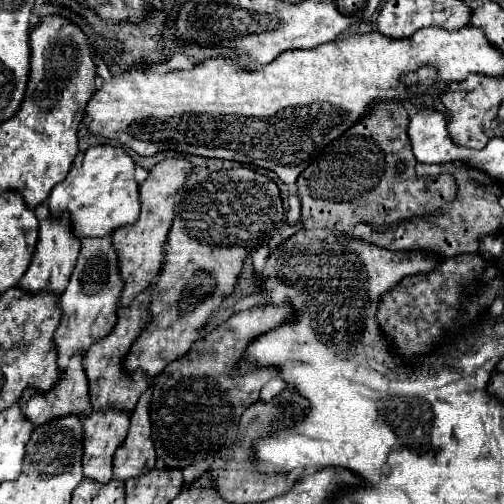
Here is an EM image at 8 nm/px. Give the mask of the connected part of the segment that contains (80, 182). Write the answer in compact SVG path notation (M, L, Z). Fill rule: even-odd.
M109 143L89 147L81 165L75 165L69 175L53 187L49 209L53 215L67 211L77 237L103 237L113 233L117 227L135 223L139 219L141 201L133 159L121 147L113 147Z

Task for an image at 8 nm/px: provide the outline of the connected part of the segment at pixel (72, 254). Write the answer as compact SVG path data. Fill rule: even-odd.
M49 215L47 219L39 221L39 227L41 229L39 229L37 249L33 253L27 273L19 281L19 287L27 289L29 293L59 293L61 295L75 267L75 259L79 255L81 243L75 241L75 237L71 237L71 229L67 229L67 221L51 221L51 215Z

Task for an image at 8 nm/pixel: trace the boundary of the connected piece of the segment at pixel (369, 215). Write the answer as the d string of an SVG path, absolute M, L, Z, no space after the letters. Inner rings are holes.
M379 101L379 105L371 105L371 113L357 121L351 129L341 133L327 149L321 161L317 161L315 169L305 169L299 175L297 187L301 197L301 223L303 229L319 229L325 227L339 235L349 235L357 223L367 223L373 227L391 225L409 217L433 213L455 197L457 185L451 175L439 175L435 179L423 179L415 173L415 157L411 151L411 143L407 137L409 113L403 105L395 105L393 101ZM399 165L405 165L405 171L399 171Z

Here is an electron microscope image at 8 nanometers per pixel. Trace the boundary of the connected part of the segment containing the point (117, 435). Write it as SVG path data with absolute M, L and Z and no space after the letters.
M107 409L107 413L83 413L79 419L85 431L83 473L87 479L105 483L111 479L113 455L127 435L129 417L127 413L115 413L115 409Z

